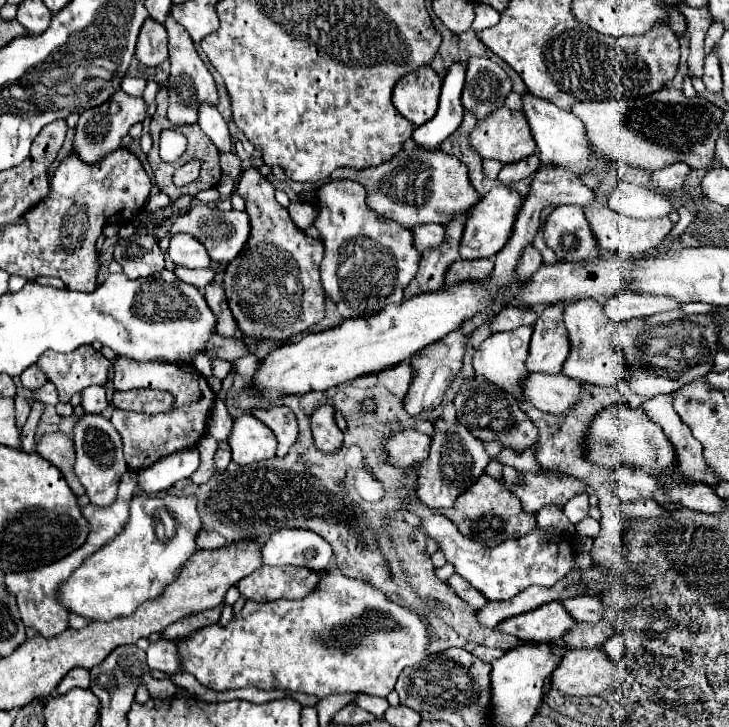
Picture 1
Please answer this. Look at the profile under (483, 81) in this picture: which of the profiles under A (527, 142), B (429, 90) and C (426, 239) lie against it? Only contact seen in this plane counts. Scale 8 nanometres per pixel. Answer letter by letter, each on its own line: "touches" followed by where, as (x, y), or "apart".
A: touches (490, 112)
B: apart
C: apart

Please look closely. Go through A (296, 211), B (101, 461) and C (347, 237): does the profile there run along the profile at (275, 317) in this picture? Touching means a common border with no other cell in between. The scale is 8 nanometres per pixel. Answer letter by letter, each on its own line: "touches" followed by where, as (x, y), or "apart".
A: touches (292, 221)
B: apart
C: touches (319, 266)

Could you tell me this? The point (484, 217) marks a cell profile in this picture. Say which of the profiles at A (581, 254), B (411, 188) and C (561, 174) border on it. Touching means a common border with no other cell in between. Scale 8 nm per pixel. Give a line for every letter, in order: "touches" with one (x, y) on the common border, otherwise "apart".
A: apart
B: touches (474, 204)
C: touches (512, 226)

